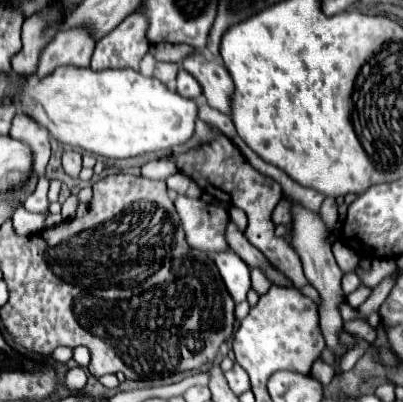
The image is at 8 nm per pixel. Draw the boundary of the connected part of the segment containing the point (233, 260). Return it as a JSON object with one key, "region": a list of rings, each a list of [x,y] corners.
{"region":[[[230,249],[214,253],[214,263],[230,291],[236,303],[246,299],[246,293],[250,289],[250,269],[248,265]]]}

